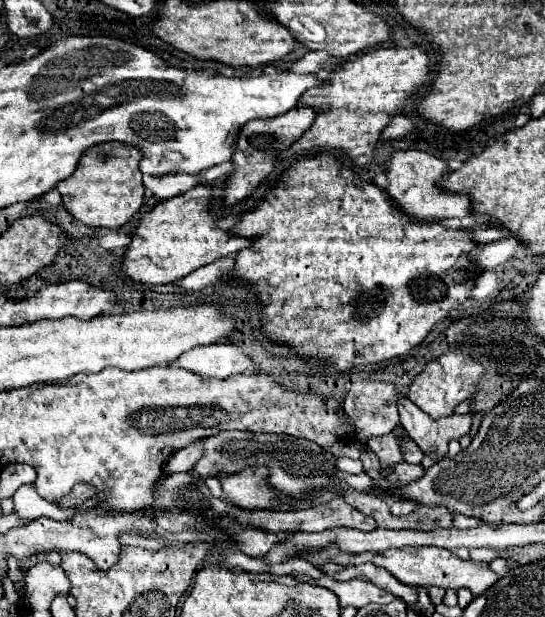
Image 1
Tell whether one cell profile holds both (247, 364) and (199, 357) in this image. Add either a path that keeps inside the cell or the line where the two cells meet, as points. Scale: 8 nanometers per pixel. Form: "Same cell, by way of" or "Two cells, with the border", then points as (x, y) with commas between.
Same cell, by way of (228, 355)

